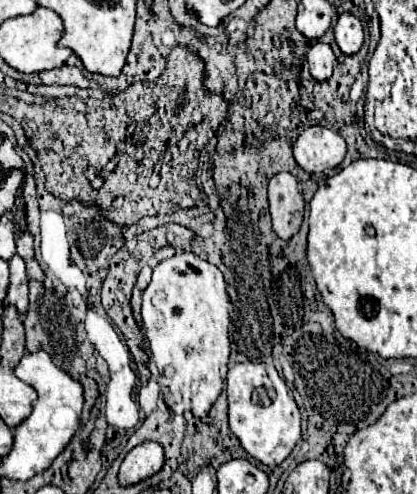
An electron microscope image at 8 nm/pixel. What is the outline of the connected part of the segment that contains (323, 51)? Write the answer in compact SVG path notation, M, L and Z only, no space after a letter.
M315 41L307 51L307 63L309 63L311 75L317 81L325 81L331 77L333 65L337 63L337 57L335 57L331 45L327 45L323 41Z

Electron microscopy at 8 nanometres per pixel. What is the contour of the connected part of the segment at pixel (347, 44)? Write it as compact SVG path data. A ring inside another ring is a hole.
M345 11L345 13L339 15L337 25L335 25L335 41L345 55L357 53L361 49L361 45L363 45L363 25L353 13Z

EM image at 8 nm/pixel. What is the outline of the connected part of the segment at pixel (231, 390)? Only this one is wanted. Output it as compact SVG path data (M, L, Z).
M237 363L227 373L229 427L243 449L257 461L275 467L301 439L301 413L285 379L269 363Z

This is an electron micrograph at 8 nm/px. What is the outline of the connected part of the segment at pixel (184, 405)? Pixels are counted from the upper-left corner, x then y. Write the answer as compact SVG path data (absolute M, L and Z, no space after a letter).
M175 253L153 269L153 279L143 293L141 315L151 347L151 361L159 371L159 385L167 407L173 413L205 417L223 389L219 369L229 361L229 295L223 273L193 253Z

